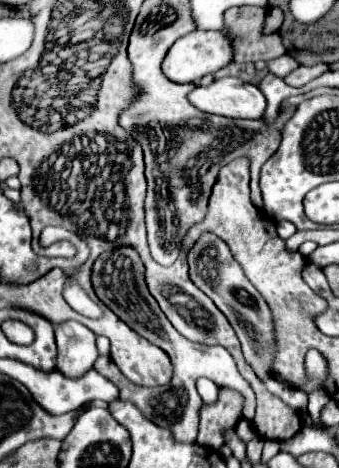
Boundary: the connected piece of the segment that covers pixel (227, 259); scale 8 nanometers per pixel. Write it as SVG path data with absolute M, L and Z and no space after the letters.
M203 233L195 247L187 255L189 261L189 277L191 281L223 311L231 327L235 329L245 359L253 365L255 373L259 377L271 375L269 363L273 357L273 337L271 337L271 311L267 303L259 297L255 287L249 283L249 279L243 275L239 263L233 259L227 243L223 243L213 233Z

